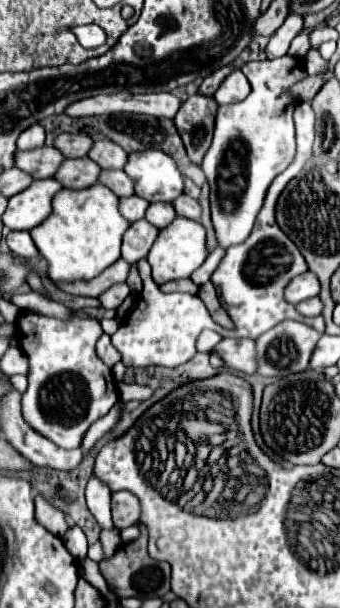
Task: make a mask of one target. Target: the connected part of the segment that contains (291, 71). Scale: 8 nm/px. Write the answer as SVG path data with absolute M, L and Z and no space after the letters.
M290 56L252 60L242 64L240 70L246 74L252 92L242 102L218 106L214 140L202 162L202 170L210 184L210 210L216 242L224 250L250 236L268 186L294 160L296 142L292 112L298 102L290 96L288 88L308 76L304 62Z

